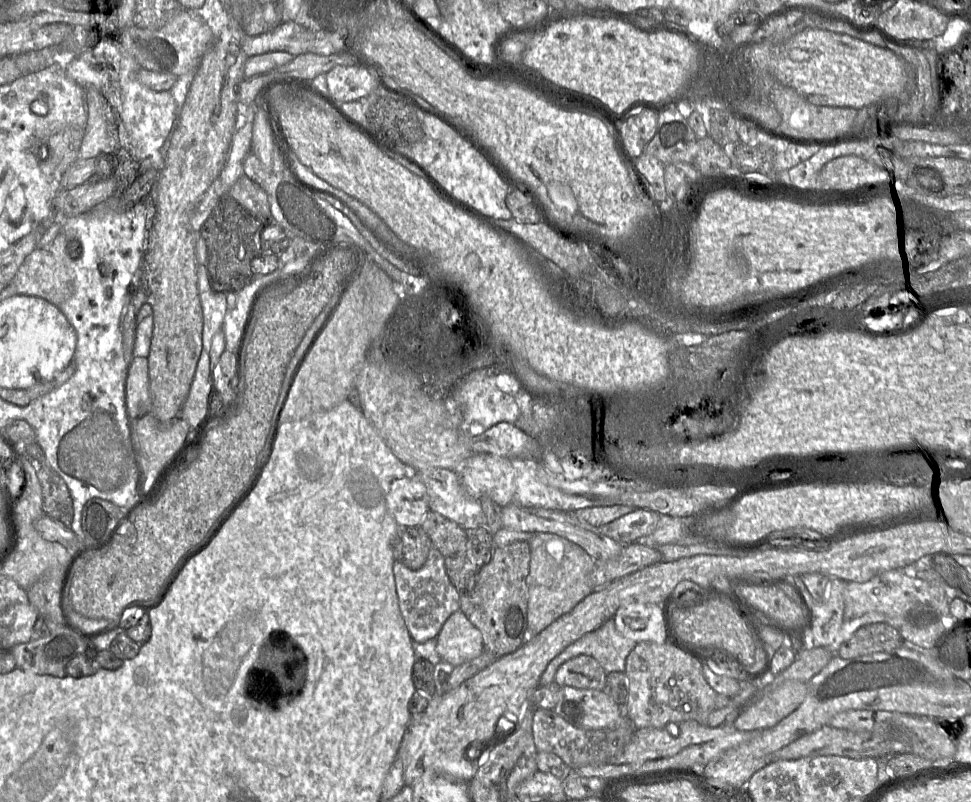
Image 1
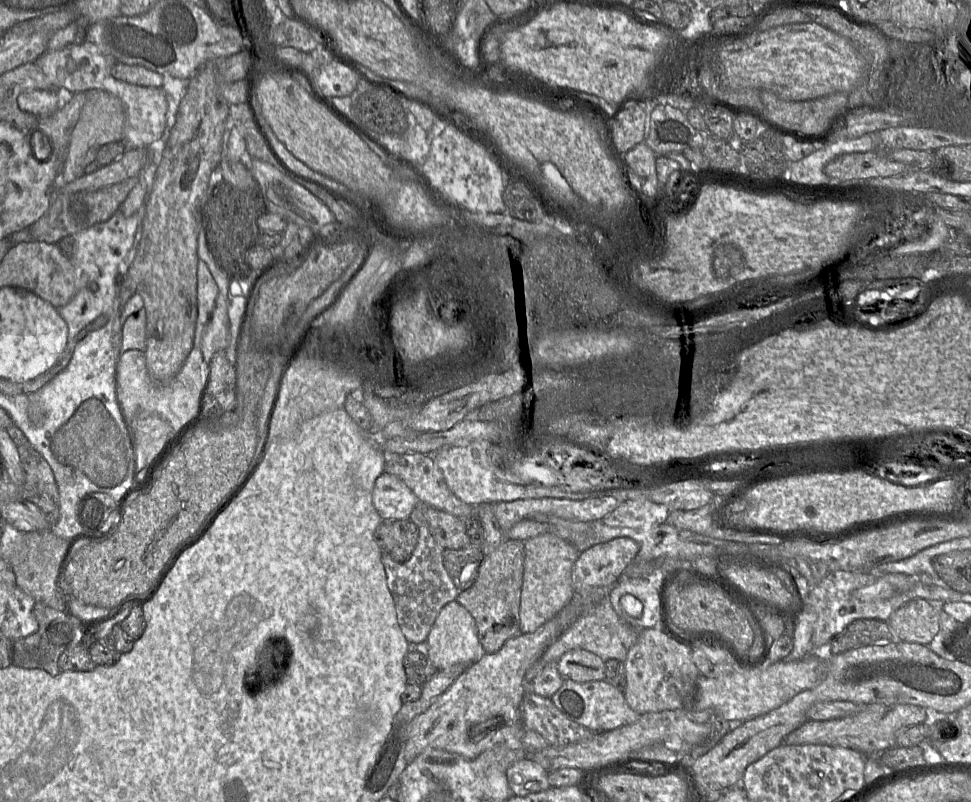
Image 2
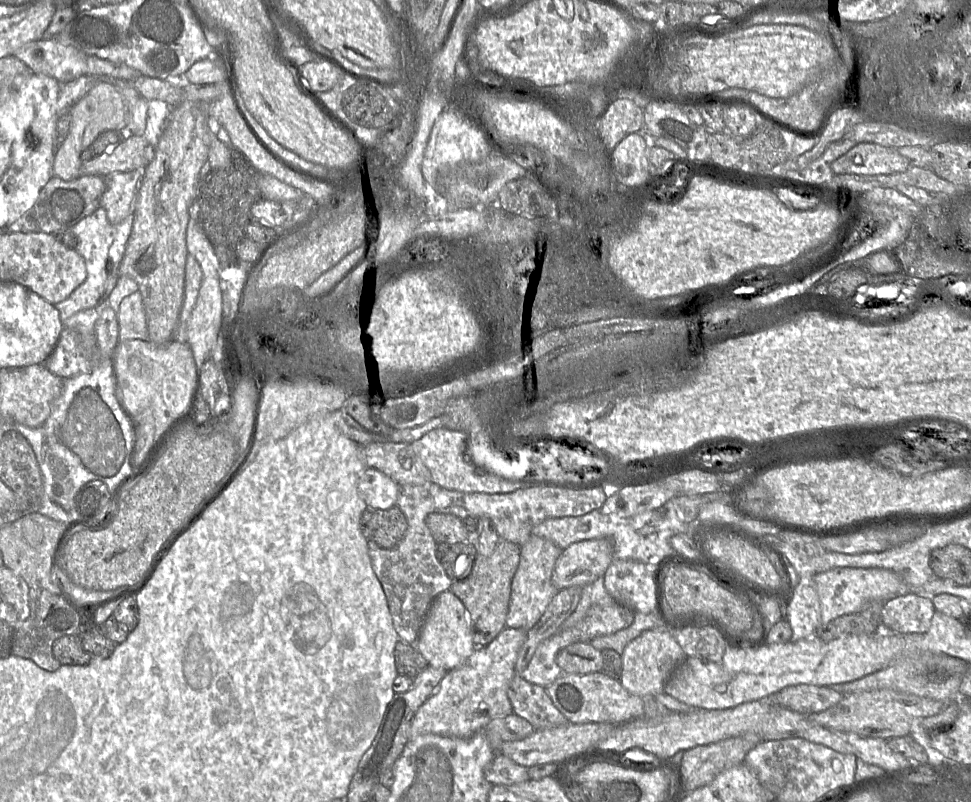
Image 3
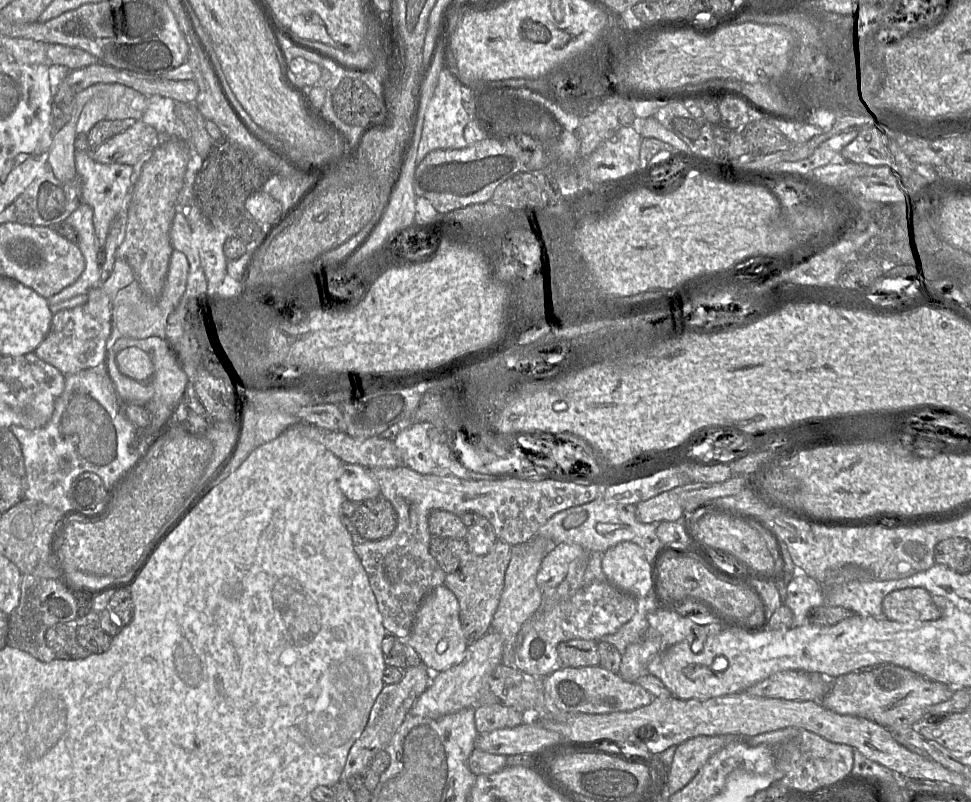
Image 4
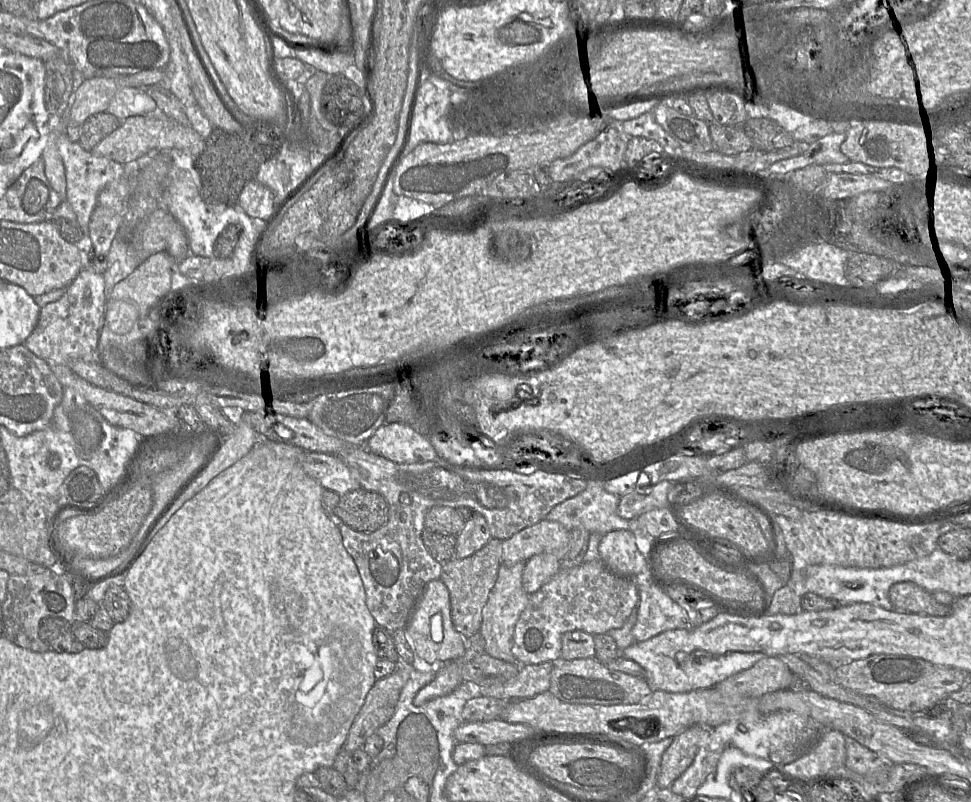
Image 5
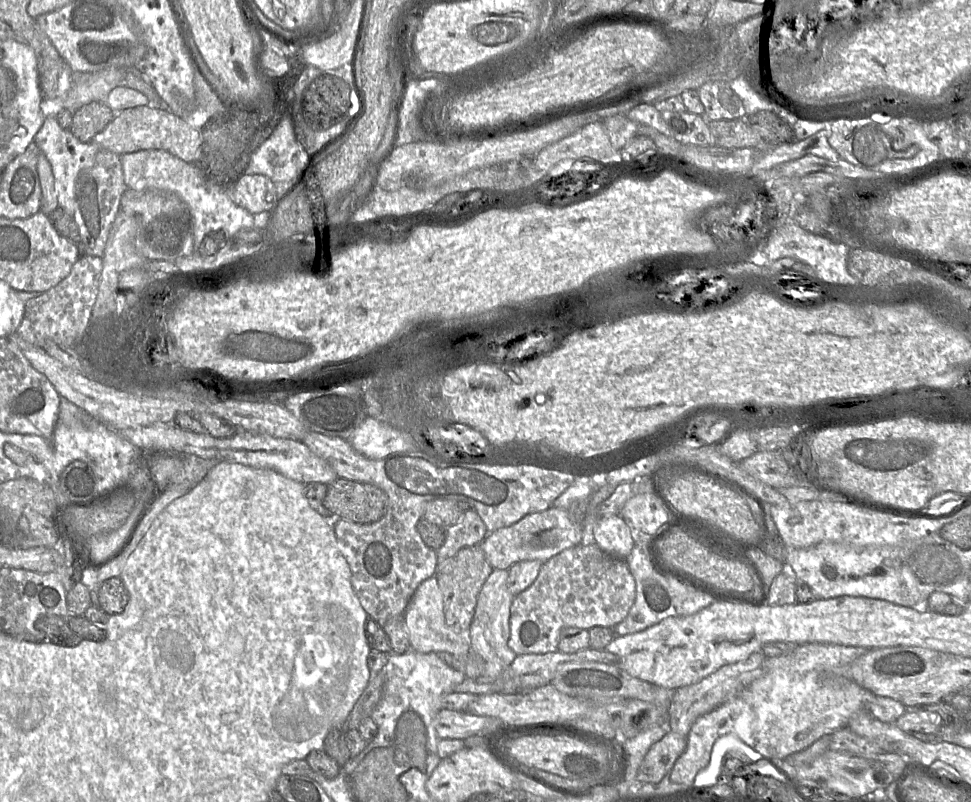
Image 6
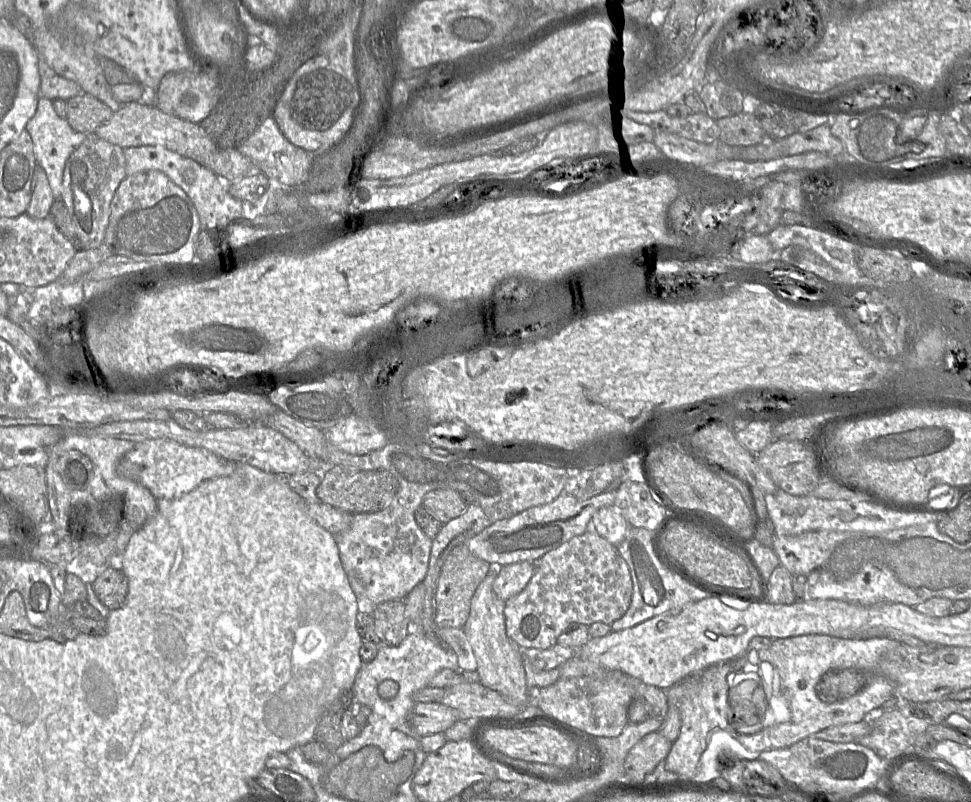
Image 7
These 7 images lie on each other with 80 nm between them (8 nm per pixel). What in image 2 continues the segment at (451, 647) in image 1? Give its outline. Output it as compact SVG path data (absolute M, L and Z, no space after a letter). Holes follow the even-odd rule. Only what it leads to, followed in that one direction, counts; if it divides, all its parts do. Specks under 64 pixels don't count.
M457 600L449 602L441 609L425 642L428 646L428 658L436 669L442 670L457 664L471 664L484 654L475 621Z

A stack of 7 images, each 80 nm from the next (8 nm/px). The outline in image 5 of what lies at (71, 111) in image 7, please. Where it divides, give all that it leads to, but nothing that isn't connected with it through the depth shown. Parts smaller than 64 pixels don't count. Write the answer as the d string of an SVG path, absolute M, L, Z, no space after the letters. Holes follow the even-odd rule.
M99 112L88 117L81 125L80 145L91 151L98 143L116 130L123 120L108 112Z

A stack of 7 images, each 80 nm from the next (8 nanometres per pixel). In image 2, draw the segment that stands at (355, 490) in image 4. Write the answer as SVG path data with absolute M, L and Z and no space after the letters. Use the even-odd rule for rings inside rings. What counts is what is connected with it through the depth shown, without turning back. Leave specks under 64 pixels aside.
M386 472L376 479L372 500L383 520L410 519L419 502L402 480Z

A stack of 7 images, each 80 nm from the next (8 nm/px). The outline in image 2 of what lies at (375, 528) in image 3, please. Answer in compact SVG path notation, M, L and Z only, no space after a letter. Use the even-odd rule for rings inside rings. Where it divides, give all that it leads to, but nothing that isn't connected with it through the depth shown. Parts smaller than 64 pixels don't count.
M410 519L383 520L376 531L381 553L398 562L406 561L418 541L418 529Z

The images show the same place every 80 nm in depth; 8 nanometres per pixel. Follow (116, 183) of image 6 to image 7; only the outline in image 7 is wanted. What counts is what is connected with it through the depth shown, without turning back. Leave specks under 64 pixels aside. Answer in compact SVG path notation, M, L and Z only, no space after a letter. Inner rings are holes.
M41 95L36 113L27 122L25 130L33 142L37 166L45 171L54 198L67 207L83 249L100 248L109 222L112 199L121 181L126 177L123 149L101 139L96 133L81 133L73 130L66 119L60 118L55 113L53 101Z

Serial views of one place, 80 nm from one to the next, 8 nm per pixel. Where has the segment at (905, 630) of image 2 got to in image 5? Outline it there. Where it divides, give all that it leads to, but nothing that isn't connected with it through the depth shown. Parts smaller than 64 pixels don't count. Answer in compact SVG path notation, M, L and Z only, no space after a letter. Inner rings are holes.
M913 582L894 584L889 591L889 599L895 610L920 615L947 616L951 605L937 602L933 594Z

